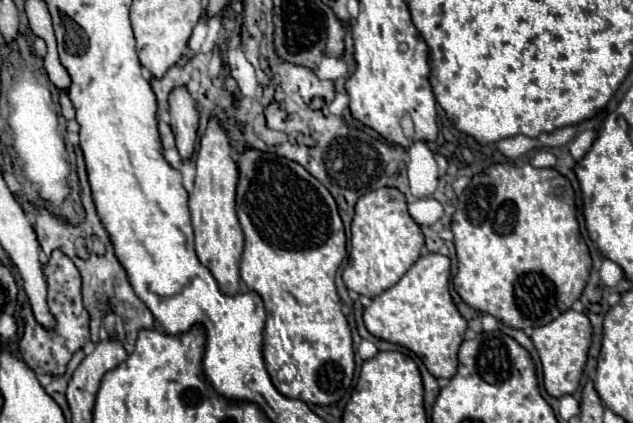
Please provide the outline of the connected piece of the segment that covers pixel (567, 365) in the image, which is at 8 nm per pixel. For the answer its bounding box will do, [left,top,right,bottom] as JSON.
[531,310,591,398]

